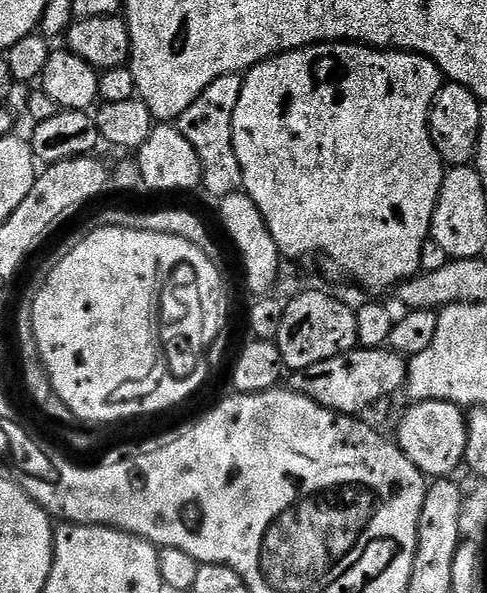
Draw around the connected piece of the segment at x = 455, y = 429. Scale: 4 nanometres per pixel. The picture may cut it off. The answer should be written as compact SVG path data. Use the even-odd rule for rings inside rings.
M417 401L409 404L409 406L409 409L404 413L404 418L400 421L400 426L396 429L396 434L394 434L402 452L408 456L410 463L414 463L414 467L420 469L425 478L444 479L449 475L455 474L452 472L464 465L464 452L466 451L467 443L465 410L459 405L440 401Z

